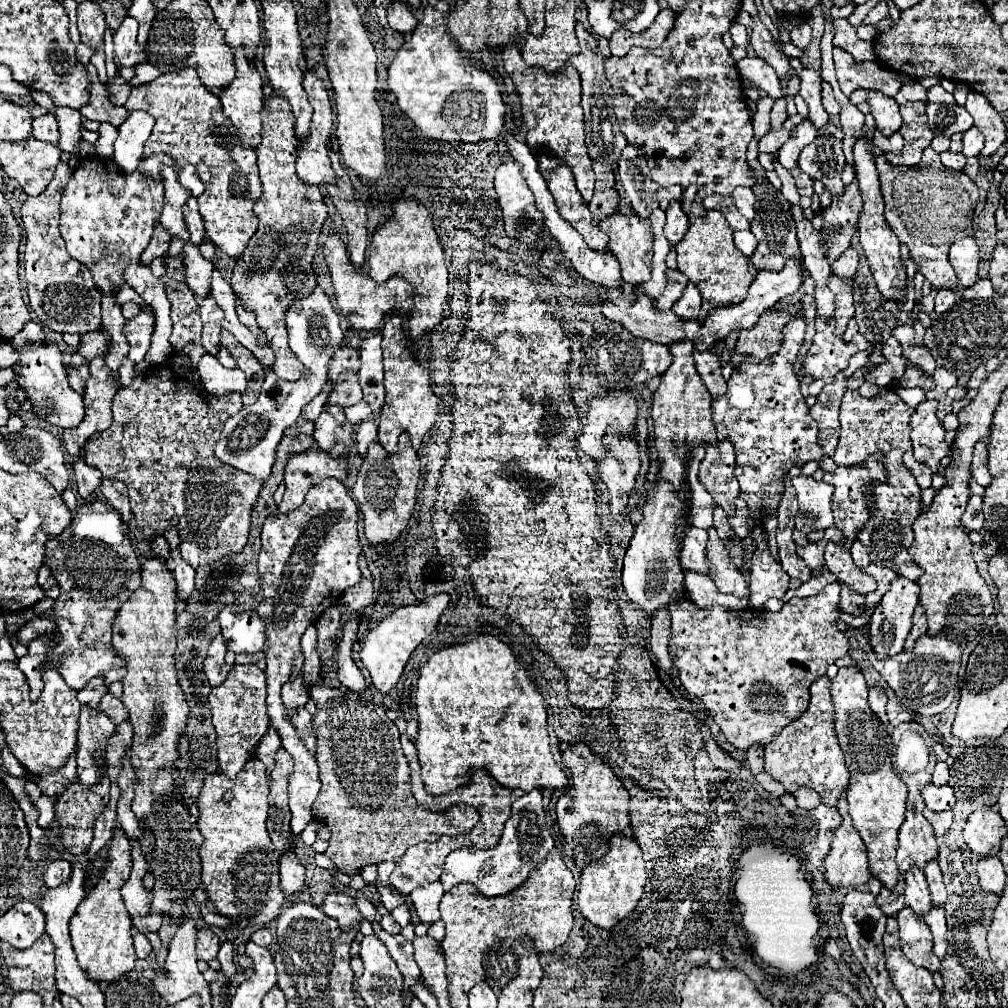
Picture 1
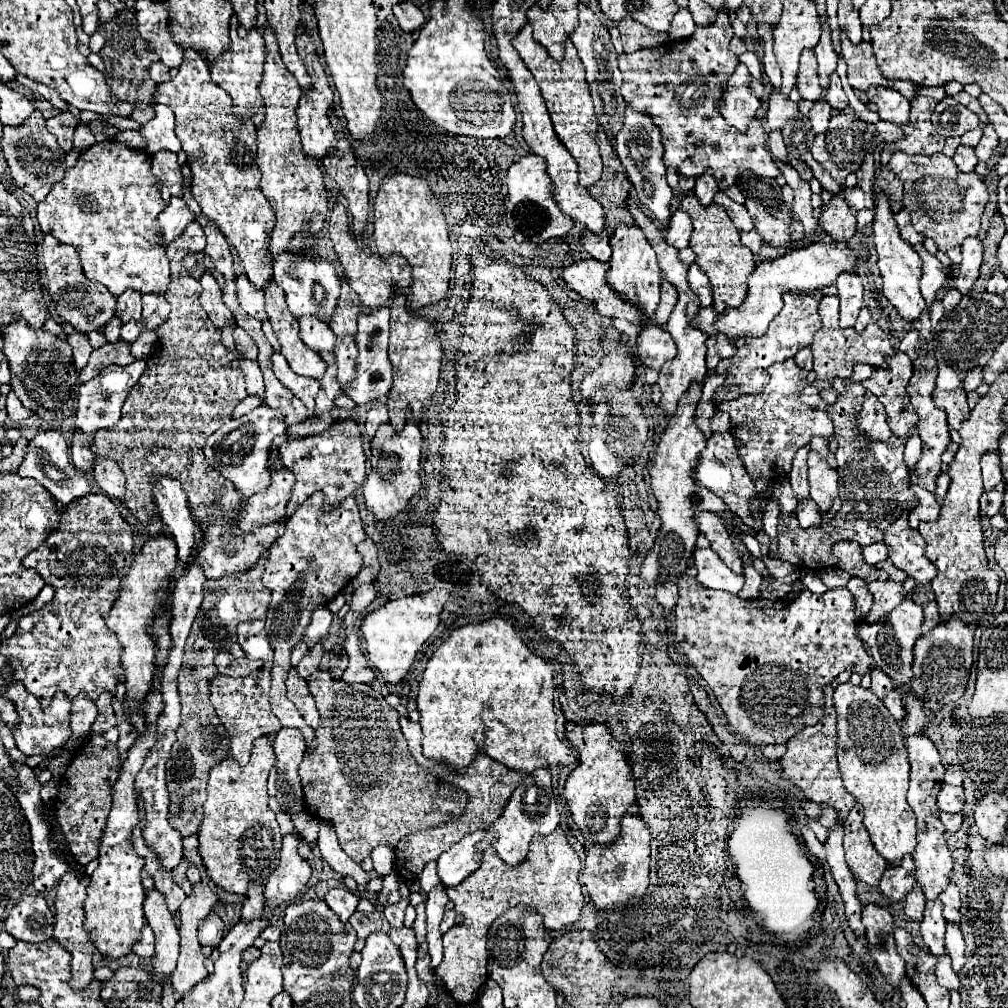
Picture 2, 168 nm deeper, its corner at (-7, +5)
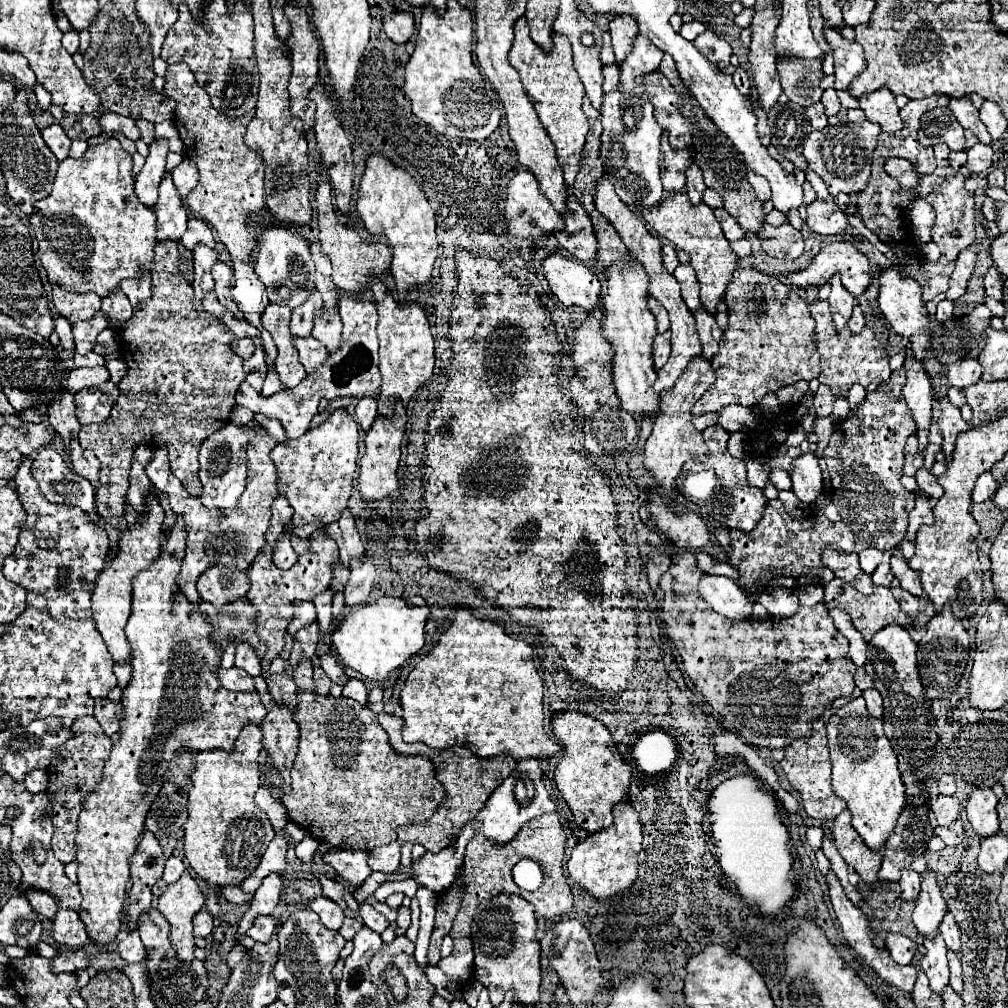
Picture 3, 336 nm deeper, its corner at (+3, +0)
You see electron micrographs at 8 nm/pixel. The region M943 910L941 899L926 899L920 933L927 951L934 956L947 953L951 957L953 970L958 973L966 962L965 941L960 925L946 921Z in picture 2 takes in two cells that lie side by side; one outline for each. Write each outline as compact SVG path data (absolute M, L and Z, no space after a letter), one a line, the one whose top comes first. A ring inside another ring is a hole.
M926 899L920 933L925 946L927 946L927 951L934 956L946 953L944 944L946 920L942 915L943 910L944 904L941 903L941 899Z
M946 921L946 933L944 936L944 944L948 957L951 957L953 970L958 973L966 962L965 959L965 941L960 925Z

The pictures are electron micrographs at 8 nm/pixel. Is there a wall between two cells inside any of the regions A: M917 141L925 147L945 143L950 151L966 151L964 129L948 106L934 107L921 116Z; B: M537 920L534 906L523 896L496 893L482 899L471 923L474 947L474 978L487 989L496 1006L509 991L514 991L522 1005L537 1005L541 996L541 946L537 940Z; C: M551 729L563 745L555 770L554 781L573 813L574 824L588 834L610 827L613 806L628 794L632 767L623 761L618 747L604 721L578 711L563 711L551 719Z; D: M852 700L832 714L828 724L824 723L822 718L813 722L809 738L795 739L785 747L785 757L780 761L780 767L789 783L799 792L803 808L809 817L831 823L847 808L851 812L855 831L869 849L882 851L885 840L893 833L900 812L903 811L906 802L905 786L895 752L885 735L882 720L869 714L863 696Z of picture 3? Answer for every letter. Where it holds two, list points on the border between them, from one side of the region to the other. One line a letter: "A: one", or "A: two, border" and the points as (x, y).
A: one
B: one
C: one
D: two, border (826, 724), (825, 733), (831, 763), (831, 786), (845, 803), (846, 807)

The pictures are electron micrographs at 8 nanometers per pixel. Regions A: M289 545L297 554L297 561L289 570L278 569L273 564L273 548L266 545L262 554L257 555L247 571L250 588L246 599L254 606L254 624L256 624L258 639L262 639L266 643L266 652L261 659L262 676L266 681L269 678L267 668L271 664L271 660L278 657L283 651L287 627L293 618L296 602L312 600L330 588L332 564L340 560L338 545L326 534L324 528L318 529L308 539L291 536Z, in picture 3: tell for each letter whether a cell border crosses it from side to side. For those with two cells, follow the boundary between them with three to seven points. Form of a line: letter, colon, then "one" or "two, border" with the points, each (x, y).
A: one

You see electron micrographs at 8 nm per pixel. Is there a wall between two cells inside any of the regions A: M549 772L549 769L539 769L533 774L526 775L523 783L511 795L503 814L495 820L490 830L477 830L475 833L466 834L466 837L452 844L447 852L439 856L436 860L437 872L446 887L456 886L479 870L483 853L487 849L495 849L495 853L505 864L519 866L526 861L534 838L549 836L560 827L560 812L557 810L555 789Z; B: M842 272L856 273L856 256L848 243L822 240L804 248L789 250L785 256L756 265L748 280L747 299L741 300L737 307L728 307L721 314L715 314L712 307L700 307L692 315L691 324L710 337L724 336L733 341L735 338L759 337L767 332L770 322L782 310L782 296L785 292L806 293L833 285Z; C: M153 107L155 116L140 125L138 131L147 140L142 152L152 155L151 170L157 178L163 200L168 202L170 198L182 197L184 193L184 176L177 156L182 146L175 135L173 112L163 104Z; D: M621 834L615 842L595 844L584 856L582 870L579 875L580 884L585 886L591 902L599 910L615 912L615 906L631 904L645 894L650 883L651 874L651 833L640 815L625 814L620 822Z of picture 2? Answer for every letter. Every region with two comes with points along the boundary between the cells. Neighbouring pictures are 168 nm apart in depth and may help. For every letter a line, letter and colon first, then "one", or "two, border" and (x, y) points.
A: one
B: one
C: two, border (176, 153), (169, 149), (159, 149), (151, 154)
D: one

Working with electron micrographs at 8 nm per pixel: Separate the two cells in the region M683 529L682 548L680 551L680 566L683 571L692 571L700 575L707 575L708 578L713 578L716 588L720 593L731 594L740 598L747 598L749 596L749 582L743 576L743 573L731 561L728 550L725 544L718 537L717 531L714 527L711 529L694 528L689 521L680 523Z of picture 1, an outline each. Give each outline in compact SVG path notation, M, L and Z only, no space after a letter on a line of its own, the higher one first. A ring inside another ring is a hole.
M689 521L680 523L680 526L684 534L679 556L680 566L683 571L692 571L711 578L711 563L706 554L707 530L694 528Z
M714 527L707 529L707 534L706 554L711 563L712 578L716 588L720 593L748 599L748 579L731 561L728 550L718 537L716 529Z

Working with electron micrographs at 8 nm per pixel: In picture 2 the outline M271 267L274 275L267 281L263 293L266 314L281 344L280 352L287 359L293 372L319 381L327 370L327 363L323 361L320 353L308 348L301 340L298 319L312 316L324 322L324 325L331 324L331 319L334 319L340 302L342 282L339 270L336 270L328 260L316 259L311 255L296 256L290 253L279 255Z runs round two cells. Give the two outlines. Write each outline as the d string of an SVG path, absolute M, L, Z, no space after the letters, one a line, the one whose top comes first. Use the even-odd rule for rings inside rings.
M284 253L276 258L271 267L274 271L273 279L284 290L287 307L295 318L312 316L324 322L324 325L331 324L331 319L334 319L334 314L338 311L342 288L339 270L336 270L332 263L311 255L296 256Z
M272 278L267 281L263 293L266 314L281 344L280 352L287 359L289 367L300 376L319 381L327 370L327 363L323 361L320 353L308 348L301 340L298 318L290 313L284 290Z

